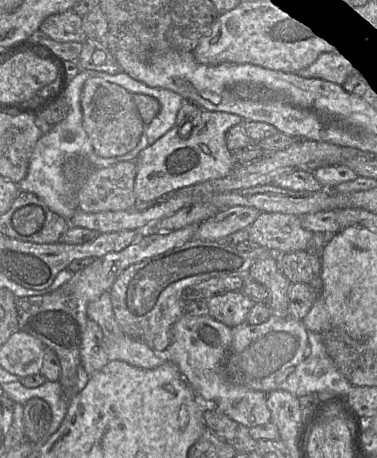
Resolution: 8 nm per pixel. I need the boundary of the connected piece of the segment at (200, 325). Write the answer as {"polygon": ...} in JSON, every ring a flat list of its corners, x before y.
{"polygon":[[185,312,171,328,171,343,164,355,176,364,194,393,205,401,205,410,217,407,231,419,249,429,267,424,271,421,271,413,266,404,266,393,230,383,219,373,219,365,231,343,230,327,209,315,193,316]]}

